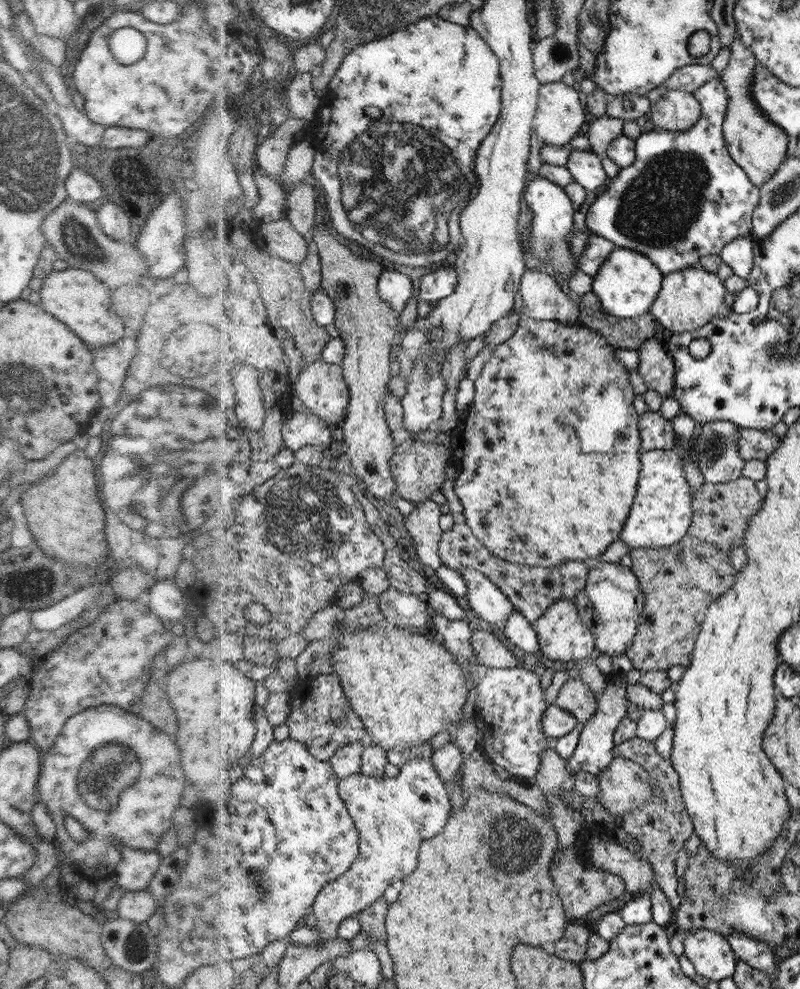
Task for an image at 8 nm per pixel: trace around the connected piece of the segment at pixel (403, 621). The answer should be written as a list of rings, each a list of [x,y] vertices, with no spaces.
[[[397,587],[383,592],[380,596],[382,612],[387,622],[406,626],[426,626],[433,620],[431,606],[428,598],[420,594],[406,593]]]

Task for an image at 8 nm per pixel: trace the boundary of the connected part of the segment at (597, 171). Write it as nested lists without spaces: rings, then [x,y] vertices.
[[[572,150],[565,166],[568,167],[573,180],[586,190],[596,190],[606,182],[606,172],[602,170],[600,158],[592,151]]]

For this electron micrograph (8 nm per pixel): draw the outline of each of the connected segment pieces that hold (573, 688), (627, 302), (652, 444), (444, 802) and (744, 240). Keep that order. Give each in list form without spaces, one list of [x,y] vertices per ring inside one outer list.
[[[570,678],[558,692],[555,704],[576,717],[580,726],[587,724],[599,710],[598,696],[580,678]]]
[[[615,248],[593,277],[593,290],[602,308],[614,316],[640,316],[651,310],[656,294],[662,289],[665,276],[659,267],[635,250]]]
[[[645,411],[640,414],[640,430],[644,452],[648,450],[672,450],[678,436],[672,429],[673,420],[665,418],[661,412]]]
[[[416,758],[406,763],[396,778],[388,776],[368,776],[359,773],[341,781],[340,790],[342,798],[347,803],[351,815],[361,832],[361,852],[352,869],[344,874],[337,882],[328,885],[313,906],[315,926],[322,930],[322,939],[312,944],[324,946],[328,940],[334,940],[341,936],[340,928],[348,918],[359,915],[368,907],[380,900],[386,894],[386,890],[397,881],[404,882],[419,869],[421,849],[428,839],[438,836],[450,822],[455,806],[453,798],[450,798],[450,789],[446,788],[446,781],[442,779],[433,758]]]
[[[740,236],[729,242],[720,251],[723,269],[728,273],[746,279],[751,274],[754,263],[754,238]]]

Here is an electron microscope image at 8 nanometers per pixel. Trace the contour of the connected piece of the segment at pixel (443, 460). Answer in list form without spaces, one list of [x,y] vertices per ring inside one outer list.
[[[414,438],[399,445],[396,456],[392,458],[392,468],[398,481],[397,494],[413,504],[429,501],[438,490],[442,490],[453,453],[448,445]]]

